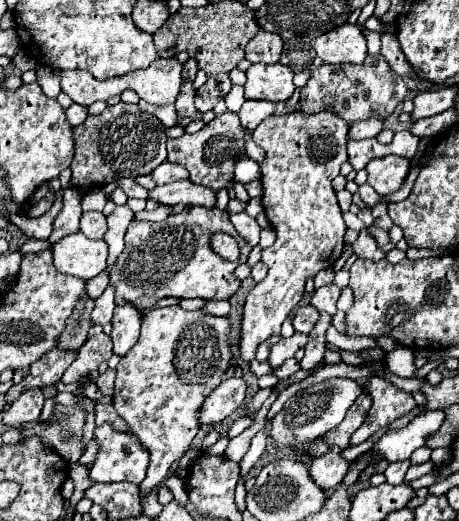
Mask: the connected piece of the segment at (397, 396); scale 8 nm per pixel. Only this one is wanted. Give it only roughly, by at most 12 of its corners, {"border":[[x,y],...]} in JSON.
{"border":[[368,377],[372,397],[350,445],[364,443],[416,407],[412,393],[388,379]]}

